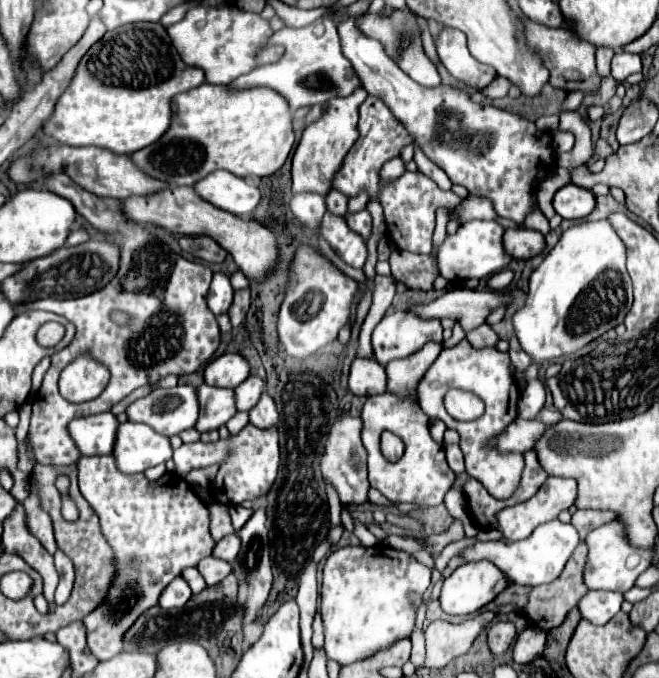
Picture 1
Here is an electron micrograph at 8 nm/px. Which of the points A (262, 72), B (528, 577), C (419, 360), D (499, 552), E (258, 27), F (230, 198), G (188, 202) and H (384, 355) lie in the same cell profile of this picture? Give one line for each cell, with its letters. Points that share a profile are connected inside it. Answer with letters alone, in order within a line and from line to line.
A
B D
C
E
F
G
H

